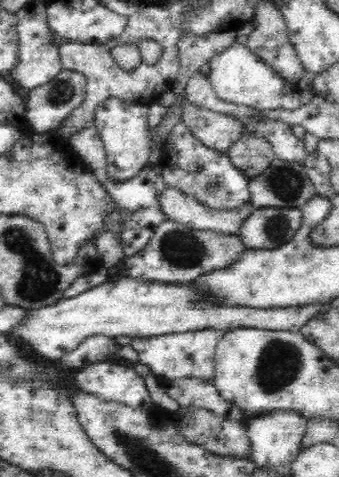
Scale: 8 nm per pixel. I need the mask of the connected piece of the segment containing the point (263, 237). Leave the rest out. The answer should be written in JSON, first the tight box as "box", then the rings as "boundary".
{"box":[240,207,302,247],"boundary":[[[300,207],[256,208],[240,230],[240,238],[246,247],[280,246],[298,230],[302,213]]]}

